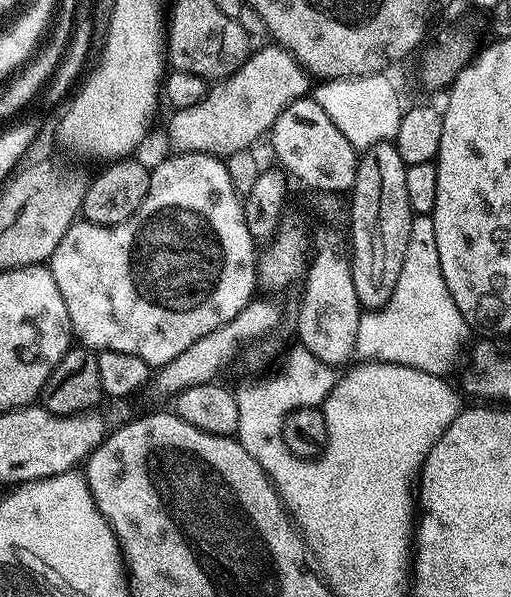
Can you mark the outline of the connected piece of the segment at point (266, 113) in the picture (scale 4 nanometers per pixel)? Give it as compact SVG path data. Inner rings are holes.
M269 46L251 51L233 76L211 83L196 106L171 111L166 132L175 153L203 152L227 158L234 151L253 149L257 140L274 127L276 118L294 100L311 91L312 80L305 68L285 48ZM307 91L307 92L306 92Z

